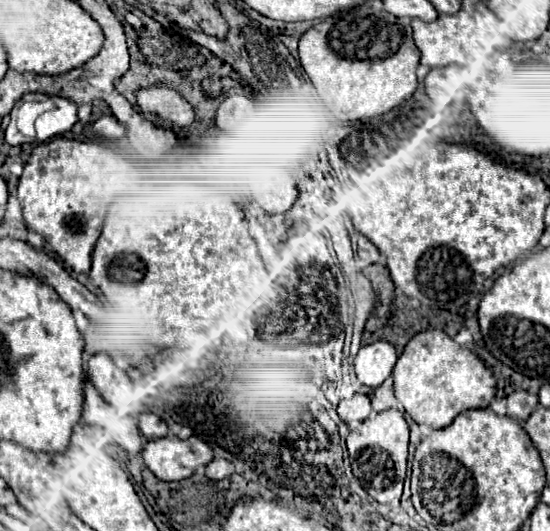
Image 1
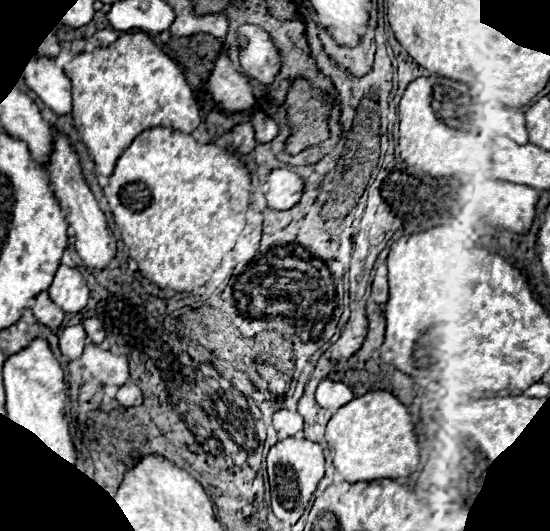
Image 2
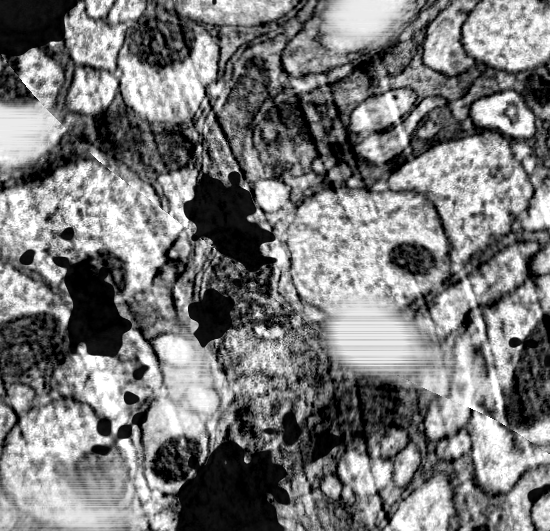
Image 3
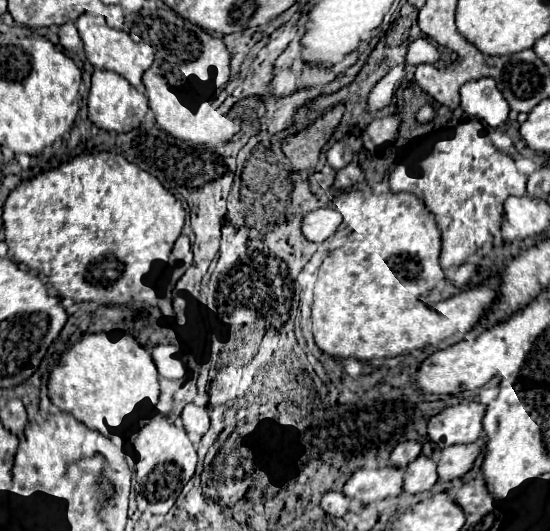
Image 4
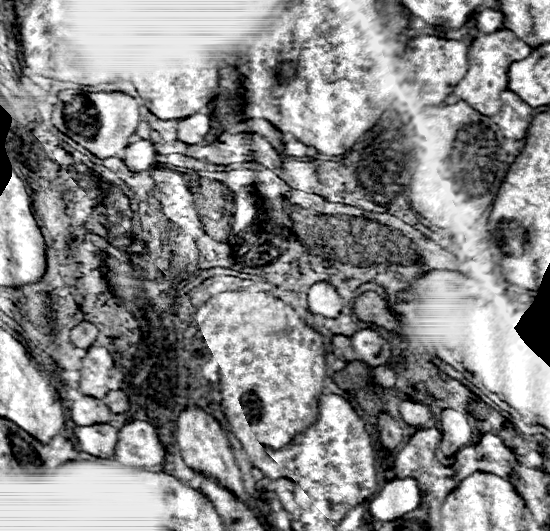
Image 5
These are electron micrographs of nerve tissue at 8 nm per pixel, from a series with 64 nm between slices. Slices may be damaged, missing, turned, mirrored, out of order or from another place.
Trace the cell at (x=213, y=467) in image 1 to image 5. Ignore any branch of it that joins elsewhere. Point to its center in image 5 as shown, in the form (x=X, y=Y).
(x=84, y=335)

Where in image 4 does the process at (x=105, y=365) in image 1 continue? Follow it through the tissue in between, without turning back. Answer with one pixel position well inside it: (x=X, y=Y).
(x=457, y=425)

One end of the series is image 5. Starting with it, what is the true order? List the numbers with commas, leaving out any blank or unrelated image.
5, 4, 2, 3, 1

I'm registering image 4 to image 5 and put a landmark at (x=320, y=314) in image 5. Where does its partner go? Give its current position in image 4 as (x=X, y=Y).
(x=341, y=229)

